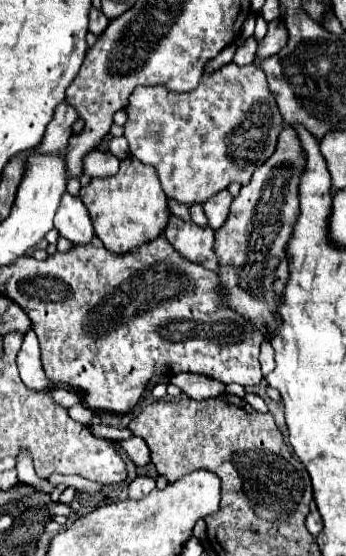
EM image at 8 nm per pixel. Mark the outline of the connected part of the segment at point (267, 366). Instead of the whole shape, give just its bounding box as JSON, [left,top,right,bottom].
[261,343,275,375]

